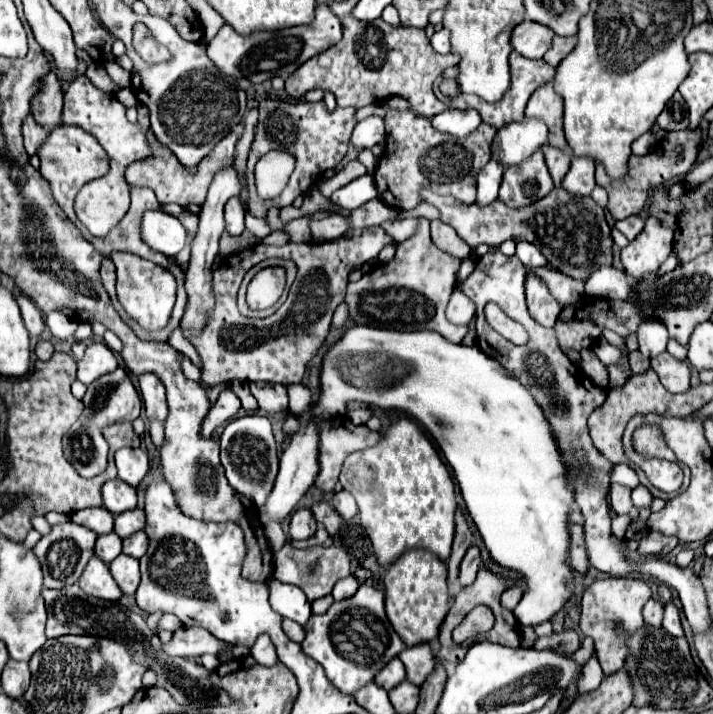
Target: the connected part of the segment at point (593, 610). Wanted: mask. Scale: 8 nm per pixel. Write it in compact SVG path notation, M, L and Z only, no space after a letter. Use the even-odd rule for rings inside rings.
M607 577L601 581L591 583L581 601L581 621L579 627L583 635L591 635L595 641L595 649L599 655L599 663L603 667L603 673L615 673L623 667L625 657L627 657L627 645L625 637L617 633L615 623L623 623L627 635L637 631L643 623L641 609L645 601L651 597L651 587L643 579L631 579L631 577Z

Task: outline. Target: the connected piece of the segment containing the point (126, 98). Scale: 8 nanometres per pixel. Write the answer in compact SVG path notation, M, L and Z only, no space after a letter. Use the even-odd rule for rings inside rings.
M130 87L121 88L116 93L116 98L127 108L137 105L137 98L135 93L133 93L133 89Z

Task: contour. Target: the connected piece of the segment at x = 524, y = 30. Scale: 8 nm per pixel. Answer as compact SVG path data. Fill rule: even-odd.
M523 21L513 31L513 49L529 59L541 59L553 43L553 29L535 21Z

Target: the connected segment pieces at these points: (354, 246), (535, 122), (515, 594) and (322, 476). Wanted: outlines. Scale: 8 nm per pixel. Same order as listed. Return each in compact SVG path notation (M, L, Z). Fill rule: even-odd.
M367 227L367 229L353 229L351 233L335 239L335 241L325 241L325 243L287 243L283 247L275 245L253 245L249 249L243 249L239 253L229 255L223 259L221 267L213 271L213 297L215 297L215 307L213 313L209 315L205 327L199 331L199 335L191 337L191 345L197 349L201 357L201 383L205 385L219 385L219 383L229 383L233 379L237 381L271 381L271 383L299 383L307 361L317 353L321 343L325 341L331 325L331 317L335 307L345 299L345 283L347 275L375 259L383 247L387 245L397 245L381 227ZM269 257L279 257L279 259L291 259L297 263L297 281L293 281L293 289L289 291L287 303L281 305L281 309L271 315L269 319L249 319L243 317L237 309L237 289L243 281L243 275L253 267L253 263L265 261Z
M525 119L501 127L491 145L491 159L505 167L519 165L547 141L547 125L539 119Z
M509 587L509 589L501 595L501 601L503 601L503 605L505 605L507 609L513 609L513 607L521 601L521 597L523 597L523 589L521 589L521 587Z
M345 417L345 427L335 427L333 421L321 427L321 449L319 449L319 477L315 487L321 491L333 491L339 481L339 471L347 455L373 447L379 443L379 433L367 429L365 425L353 425Z

